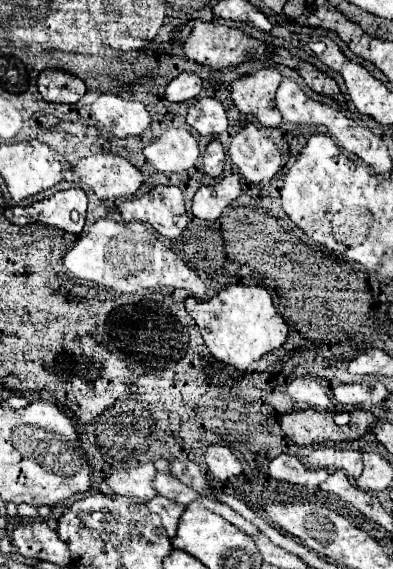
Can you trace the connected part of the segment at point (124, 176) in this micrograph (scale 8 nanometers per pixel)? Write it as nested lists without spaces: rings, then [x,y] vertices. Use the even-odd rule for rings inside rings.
[[[96,154],[68,170],[68,180],[88,184],[100,200],[132,196],[142,186],[142,170],[116,154]]]

